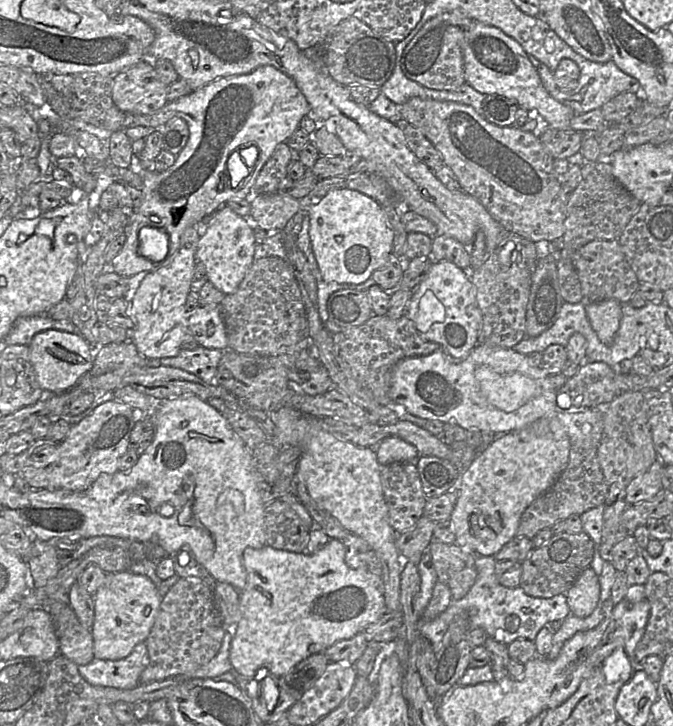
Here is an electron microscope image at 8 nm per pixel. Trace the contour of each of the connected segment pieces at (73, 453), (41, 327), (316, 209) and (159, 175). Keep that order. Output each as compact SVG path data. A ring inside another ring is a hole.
M117 400L97 406L79 423L72 425L53 453L53 461L44 468L27 467L16 476L22 476L33 490L87 490L102 474L118 472L118 461L129 449L129 437L134 425L133 408Z
M46 315L20 317L15 320L9 333L1 345L29 346L35 334L48 330L58 329L69 333L79 334L77 327L69 320L53 320Z
M348 188L332 189L318 203L303 208L310 219L309 237L322 279L326 282L357 285L383 267L393 250L394 234L382 206L373 198Z
M268 65L257 67L247 74L217 79L186 96L168 102L151 114L125 113L123 130L131 126L156 129L171 118L180 117L187 122L189 138L167 170L143 170L141 203L138 208L129 211L130 222L124 231L126 241L107 270L130 278L141 272L153 272L169 265L187 228L202 226L204 229L204 222L221 206L253 195L255 181L276 146L286 142L299 128L301 119L310 114L311 108L294 80ZM250 145L257 147L258 155L254 165L249 167L249 174L235 188L231 188L230 176L224 184L220 184L231 153ZM145 226L161 228L168 235L168 252L161 261L153 262L138 252L138 234Z

